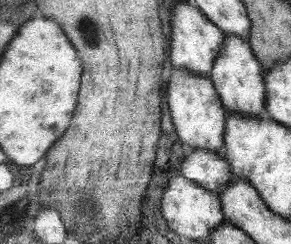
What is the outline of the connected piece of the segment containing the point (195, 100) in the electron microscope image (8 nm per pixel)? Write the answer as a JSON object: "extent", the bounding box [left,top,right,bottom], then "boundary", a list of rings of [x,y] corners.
{"extent":[166,68,225,156],"boundary":[[[172,68],[166,99],[178,141],[190,149],[213,150],[218,156],[222,142],[225,142],[225,123],[223,105],[218,103],[216,92],[209,78],[194,75],[186,68]]]}

